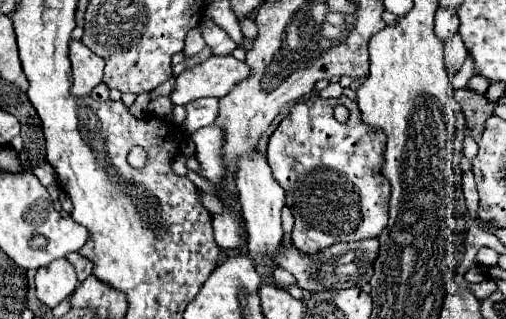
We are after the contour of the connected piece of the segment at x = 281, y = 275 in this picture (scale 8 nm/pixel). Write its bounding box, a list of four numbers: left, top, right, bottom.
[274,267,296,290]

